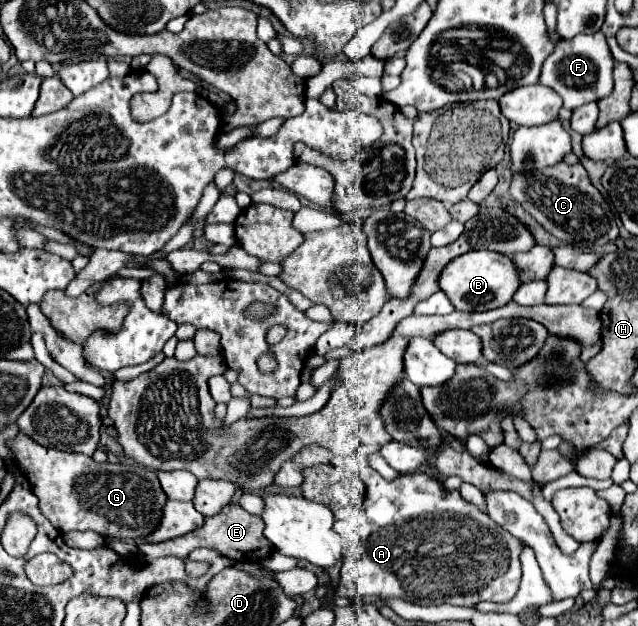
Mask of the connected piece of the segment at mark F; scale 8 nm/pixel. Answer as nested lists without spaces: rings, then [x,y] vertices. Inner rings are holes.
[[[601,31],[591,35],[577,35],[569,41],[561,39],[555,51],[543,63],[539,83],[553,87],[561,95],[563,107],[577,109],[589,101],[599,101],[613,91],[613,63],[613,55]]]

